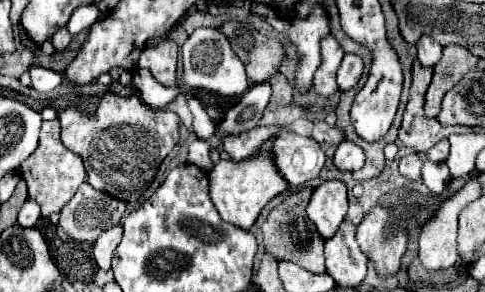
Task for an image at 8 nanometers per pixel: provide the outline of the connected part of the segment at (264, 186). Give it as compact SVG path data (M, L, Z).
M265 143L259 155L245 159L245 161L219 161L213 171L209 173L209 197L219 211L221 219L227 223L233 223L241 229L251 229L255 219L259 217L261 209L281 191L287 189L285 179L277 173L277 167L273 167L273 157L271 157L271 143Z

